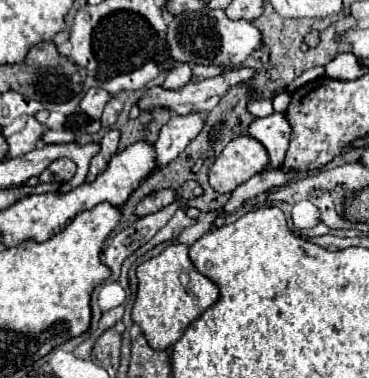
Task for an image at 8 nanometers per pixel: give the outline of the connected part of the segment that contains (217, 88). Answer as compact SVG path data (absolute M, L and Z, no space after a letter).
M236 68L226 70L222 76L208 78L204 82L188 82L182 90L164 90L162 86L150 88L138 102L142 110L152 110L156 106L166 106L174 114L190 114L190 112L210 112L220 98L228 92L228 88L248 82L256 76L254 68Z

